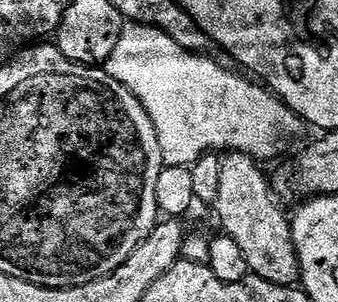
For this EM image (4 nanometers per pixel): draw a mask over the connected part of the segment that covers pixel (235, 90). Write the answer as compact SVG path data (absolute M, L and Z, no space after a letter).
M128 24L118 38L118 46L114 46L114 54L106 61L106 71L142 102L150 122L154 122L158 146L164 151L164 162L169 168L188 168L190 162L208 152L240 152L257 162L265 162L286 151L306 129L305 121L267 87L253 82L239 71L223 68L211 56L195 56L193 52L182 50L174 38L162 34L157 28Z

